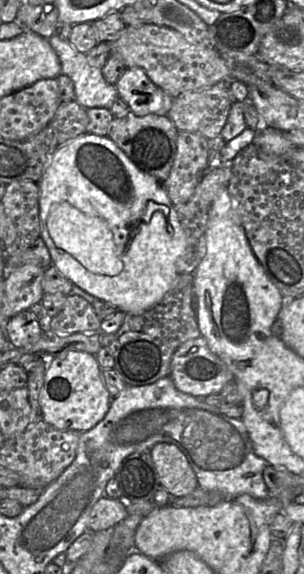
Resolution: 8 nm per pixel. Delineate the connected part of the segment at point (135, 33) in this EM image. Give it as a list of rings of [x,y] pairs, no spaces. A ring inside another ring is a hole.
[[[143,24],[140,26],[127,25],[122,30],[121,34],[119,35],[119,37],[117,39],[111,40],[111,41],[105,41],[105,42],[108,44],[109,48],[110,48],[110,55],[114,55],[114,56],[118,57],[125,64],[125,66],[127,68],[135,67],[135,66],[142,68],[145,71],[145,73],[147,74],[147,76],[150,78],[150,80],[155,85],[160,87],[162,90],[164,90],[167,94],[169,94],[173,98],[183,92],[203,90],[203,89],[209,88],[218,82],[231,83],[232,81],[237,81],[237,80],[230,79],[230,72],[229,72],[228,66],[227,66],[225,60],[220,55],[220,53],[214,47],[212,47],[210,45],[199,45],[199,44],[190,43],[184,38],[184,36],[181,33],[179,33],[178,31],[176,31],[174,29],[165,27],[165,26],[159,26],[159,25],[155,25],[155,24]]]

